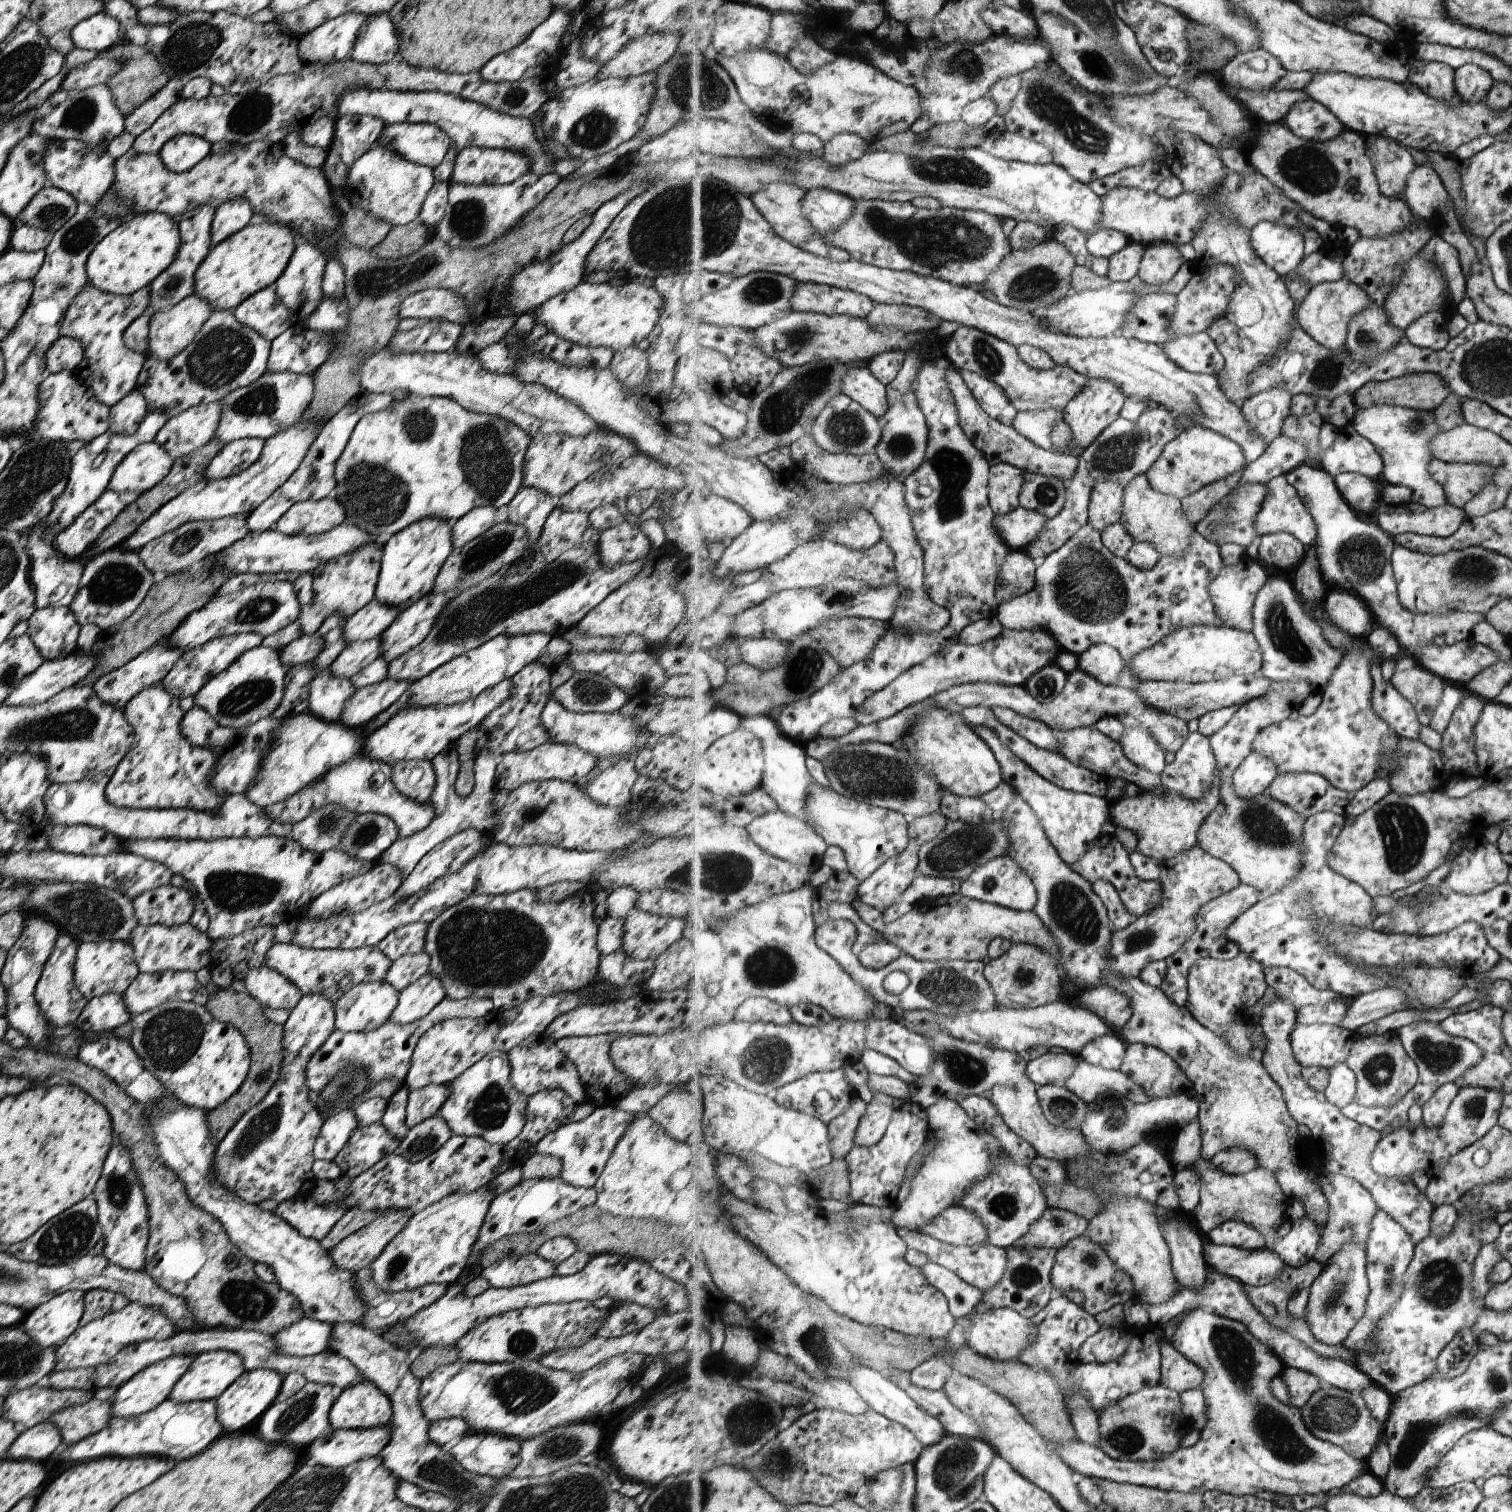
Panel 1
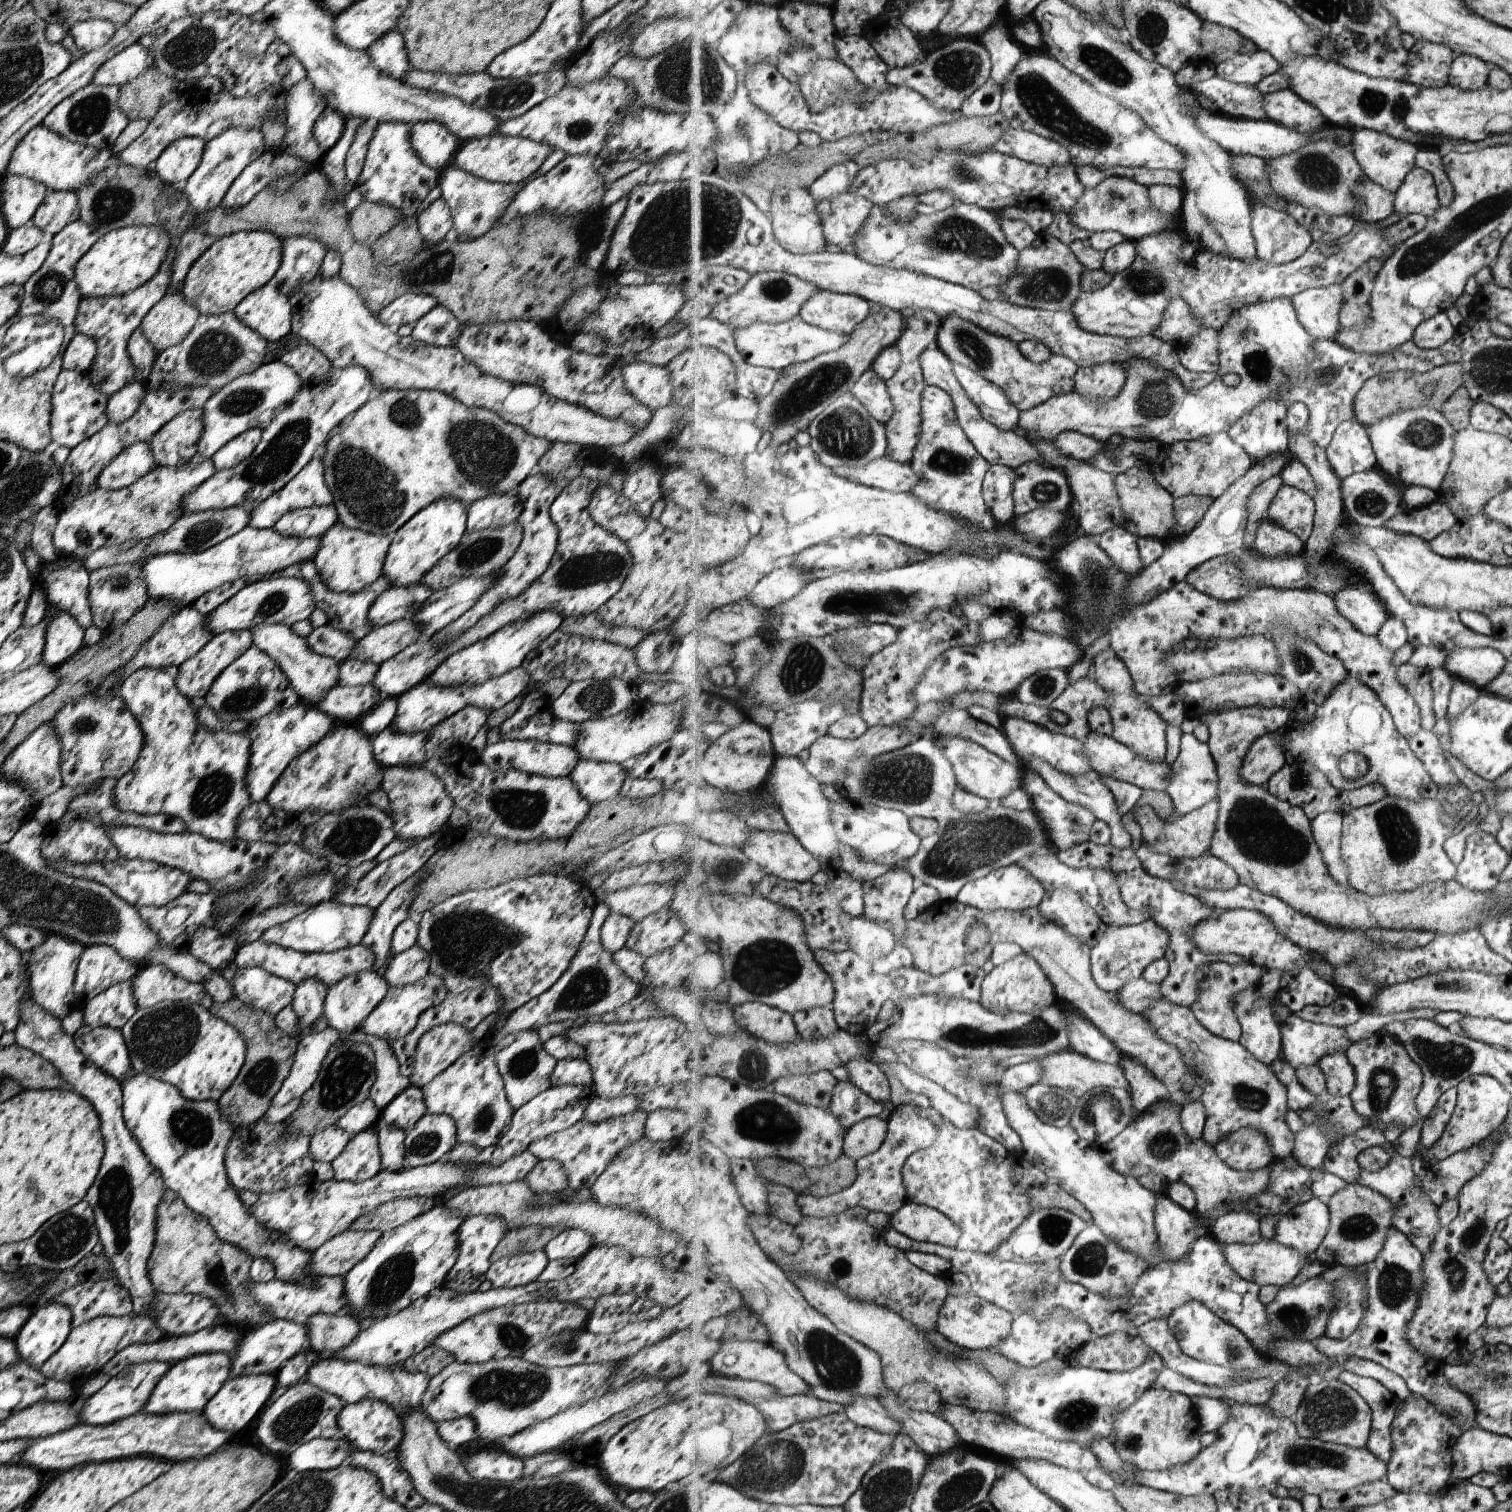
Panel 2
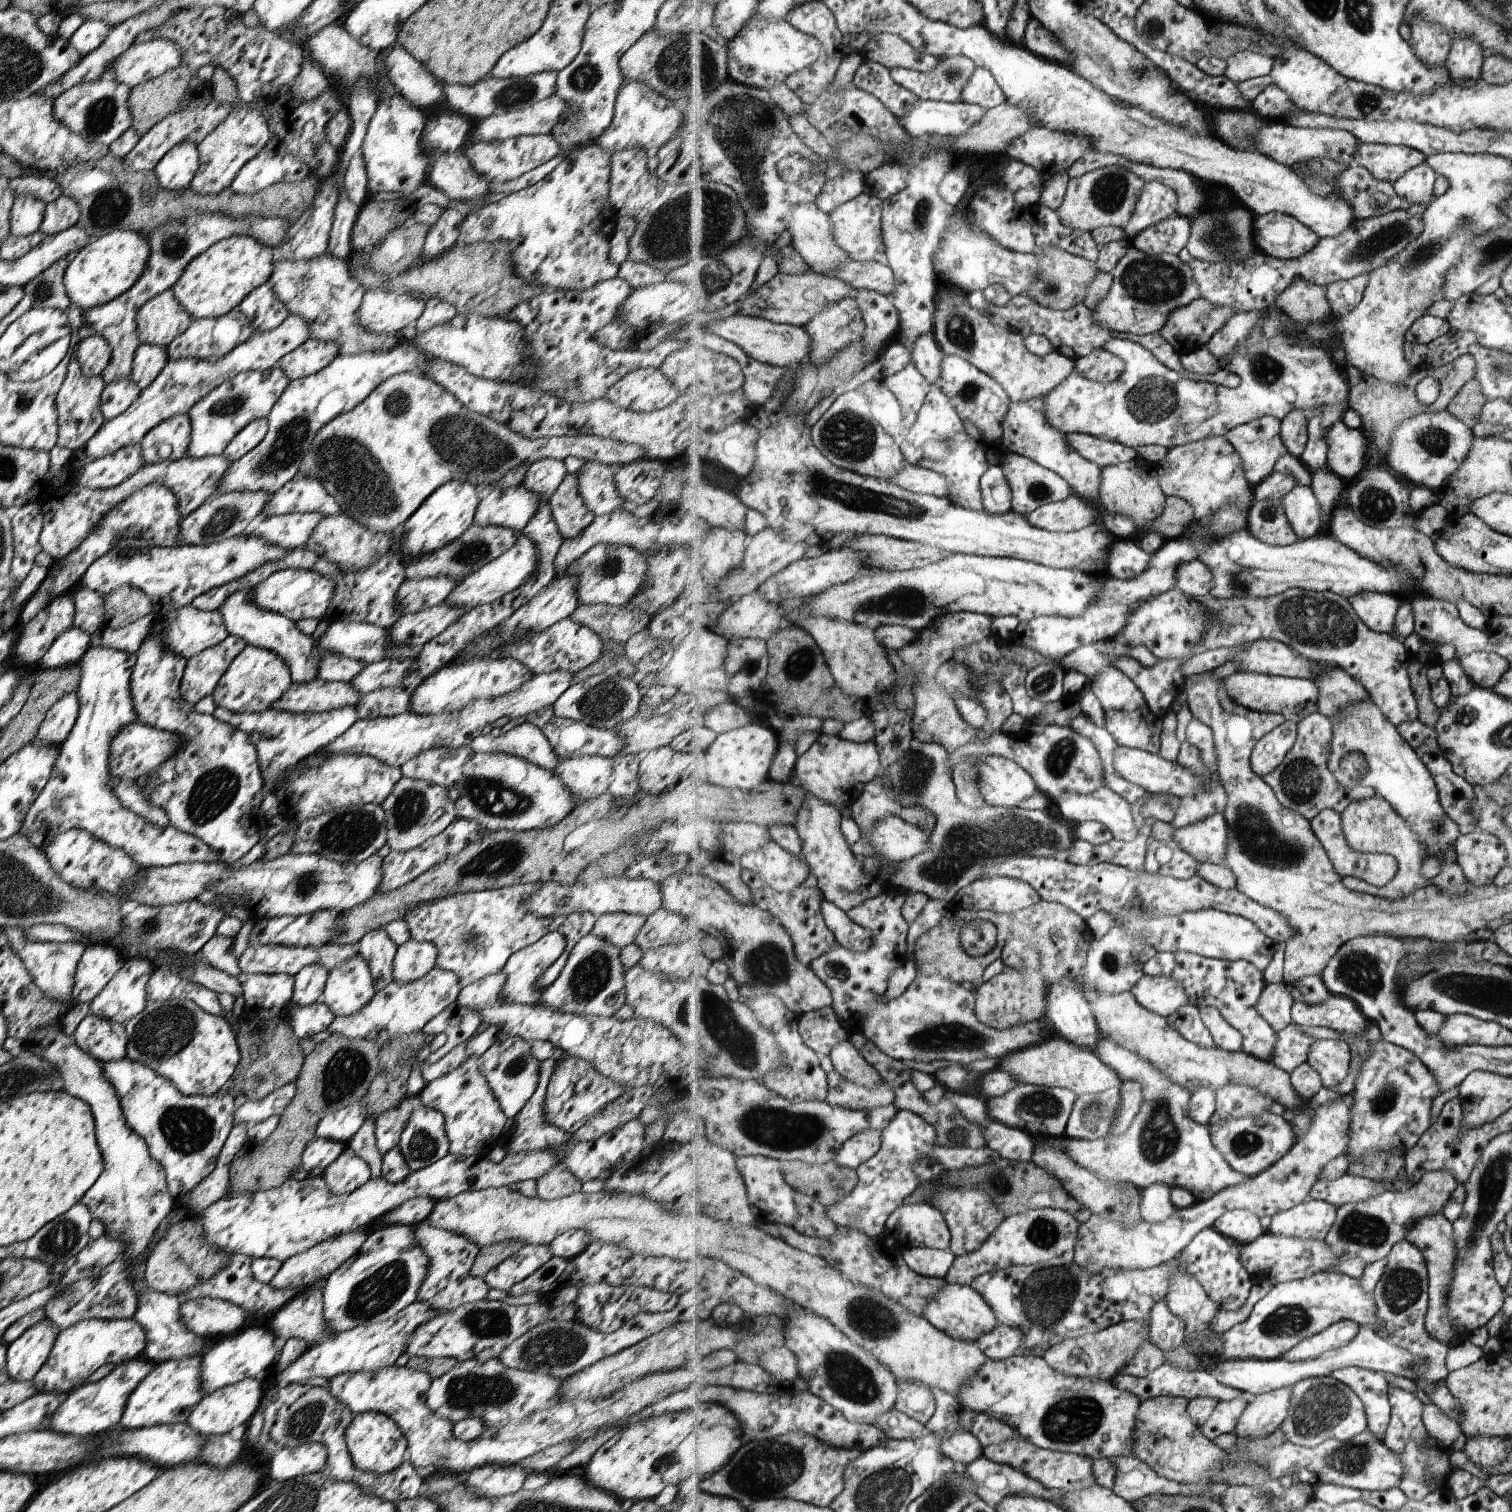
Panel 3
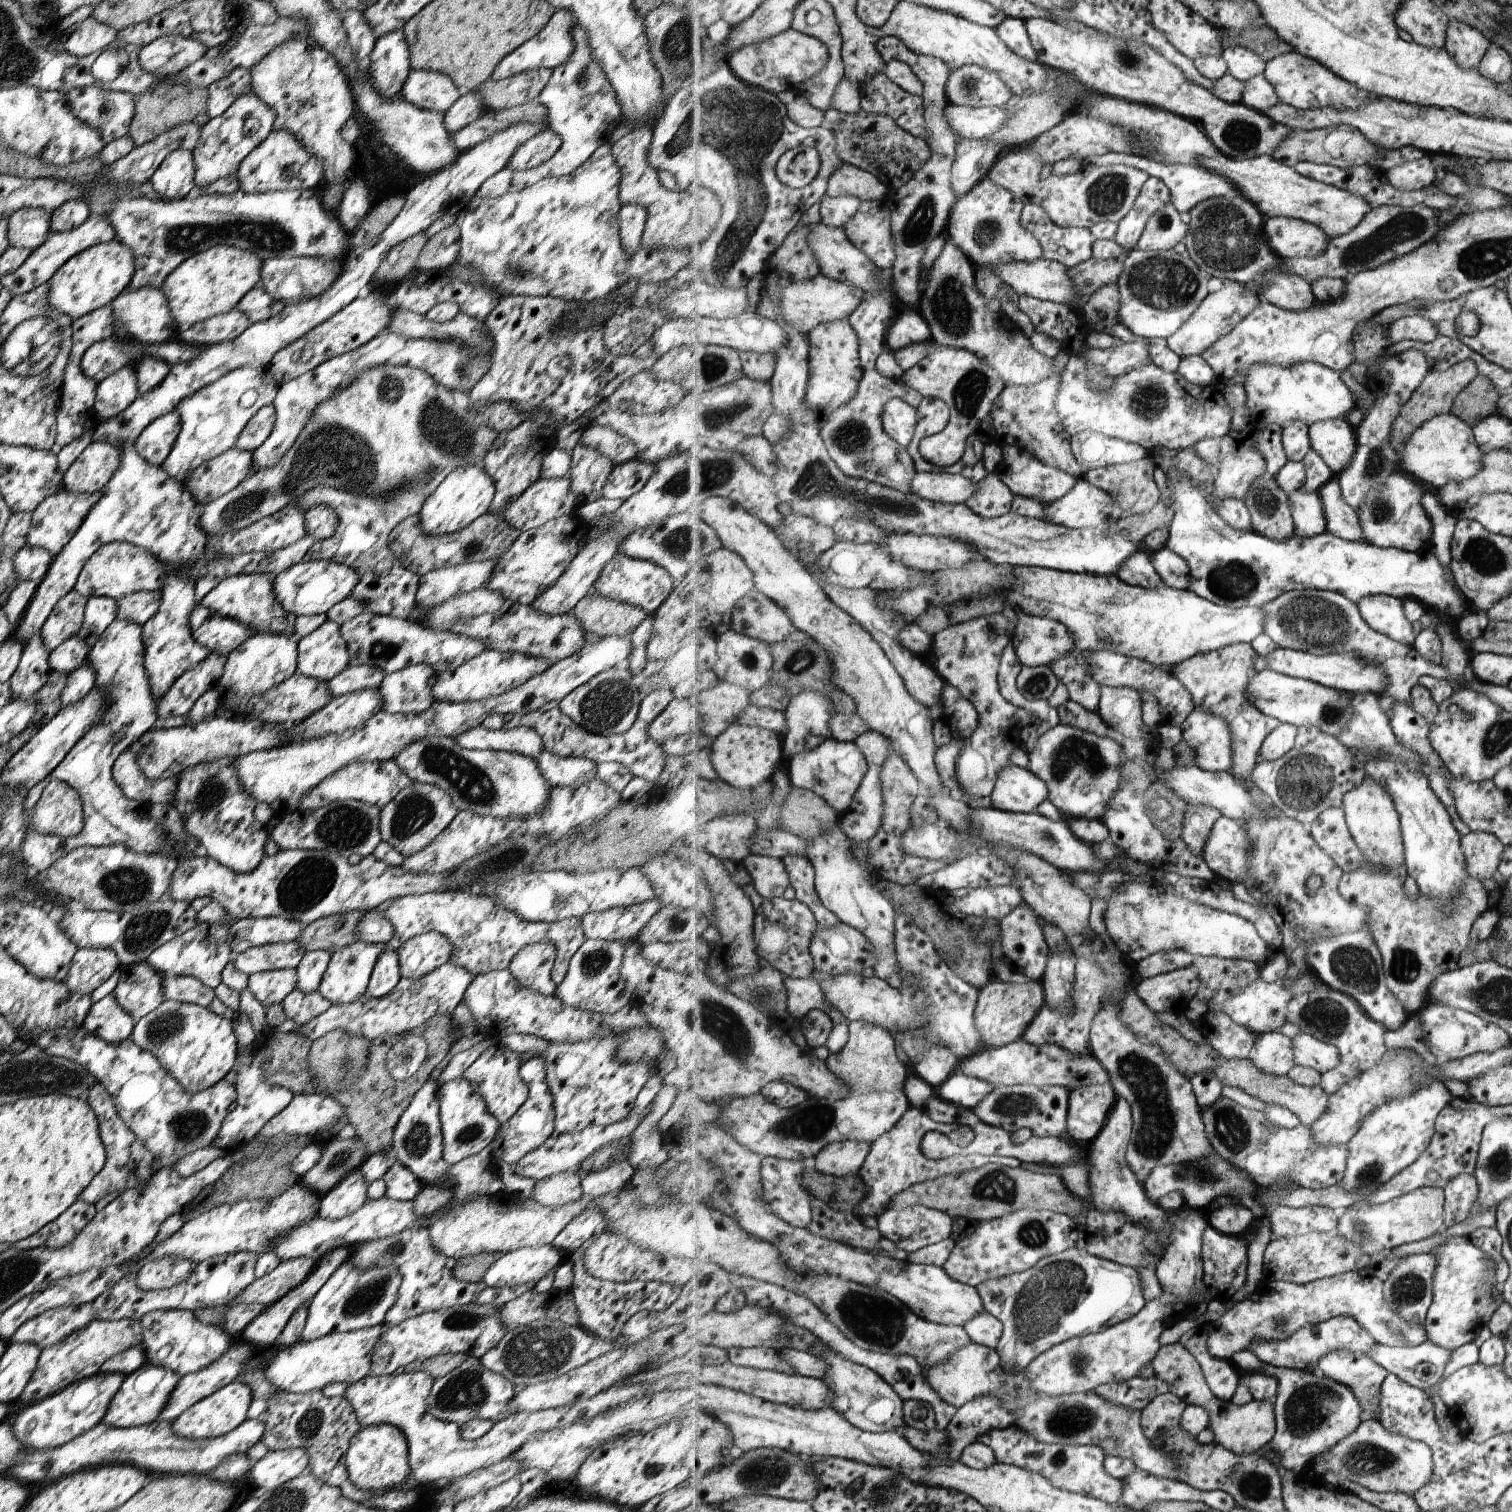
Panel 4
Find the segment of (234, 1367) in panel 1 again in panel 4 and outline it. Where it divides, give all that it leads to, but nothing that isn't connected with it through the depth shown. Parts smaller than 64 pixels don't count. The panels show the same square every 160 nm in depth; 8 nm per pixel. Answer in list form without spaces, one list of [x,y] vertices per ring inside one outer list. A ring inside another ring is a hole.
[[[144,1362],[137,1370],[125,1376],[100,1422],[112,1427],[125,1428],[146,1425],[155,1421],[180,1378],[172,1370]]]

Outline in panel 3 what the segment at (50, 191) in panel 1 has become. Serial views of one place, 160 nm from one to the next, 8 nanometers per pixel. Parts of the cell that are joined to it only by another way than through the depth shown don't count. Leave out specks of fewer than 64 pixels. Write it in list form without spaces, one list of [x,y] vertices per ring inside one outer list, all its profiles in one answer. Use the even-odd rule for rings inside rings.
[[[59,195],[55,200],[44,205],[43,218],[38,229],[45,236],[54,235],[67,227],[73,227],[82,215],[78,204],[69,197]]]

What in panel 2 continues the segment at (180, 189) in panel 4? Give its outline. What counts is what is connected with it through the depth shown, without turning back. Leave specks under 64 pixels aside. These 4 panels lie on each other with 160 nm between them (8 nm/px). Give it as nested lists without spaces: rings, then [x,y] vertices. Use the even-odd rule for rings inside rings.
[[[183,137],[168,144],[150,166],[151,174],[170,186],[181,186],[197,168],[204,140],[199,137]]]

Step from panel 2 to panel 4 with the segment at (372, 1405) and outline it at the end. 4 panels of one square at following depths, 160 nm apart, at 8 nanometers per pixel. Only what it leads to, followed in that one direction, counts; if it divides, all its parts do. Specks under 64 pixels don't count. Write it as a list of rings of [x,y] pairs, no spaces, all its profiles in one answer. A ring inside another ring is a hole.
[[[390,1424],[369,1425],[360,1428],[349,1440],[344,1454],[348,1480],[358,1489],[391,1490],[395,1485],[412,1481],[404,1434]]]

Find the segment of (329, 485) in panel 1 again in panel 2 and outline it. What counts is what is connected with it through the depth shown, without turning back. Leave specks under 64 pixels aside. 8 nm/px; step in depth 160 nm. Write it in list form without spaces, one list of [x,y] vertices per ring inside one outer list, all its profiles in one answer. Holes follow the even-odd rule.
[[[316,452],[313,458],[307,462],[305,466],[285,486],[270,494],[263,502],[260,502],[250,513],[248,525],[254,529],[268,529],[272,528],[273,524],[287,514],[287,511],[295,509],[329,505],[332,502],[332,496],[329,489],[326,488],[324,483],[324,466],[322,463],[321,454]]]

